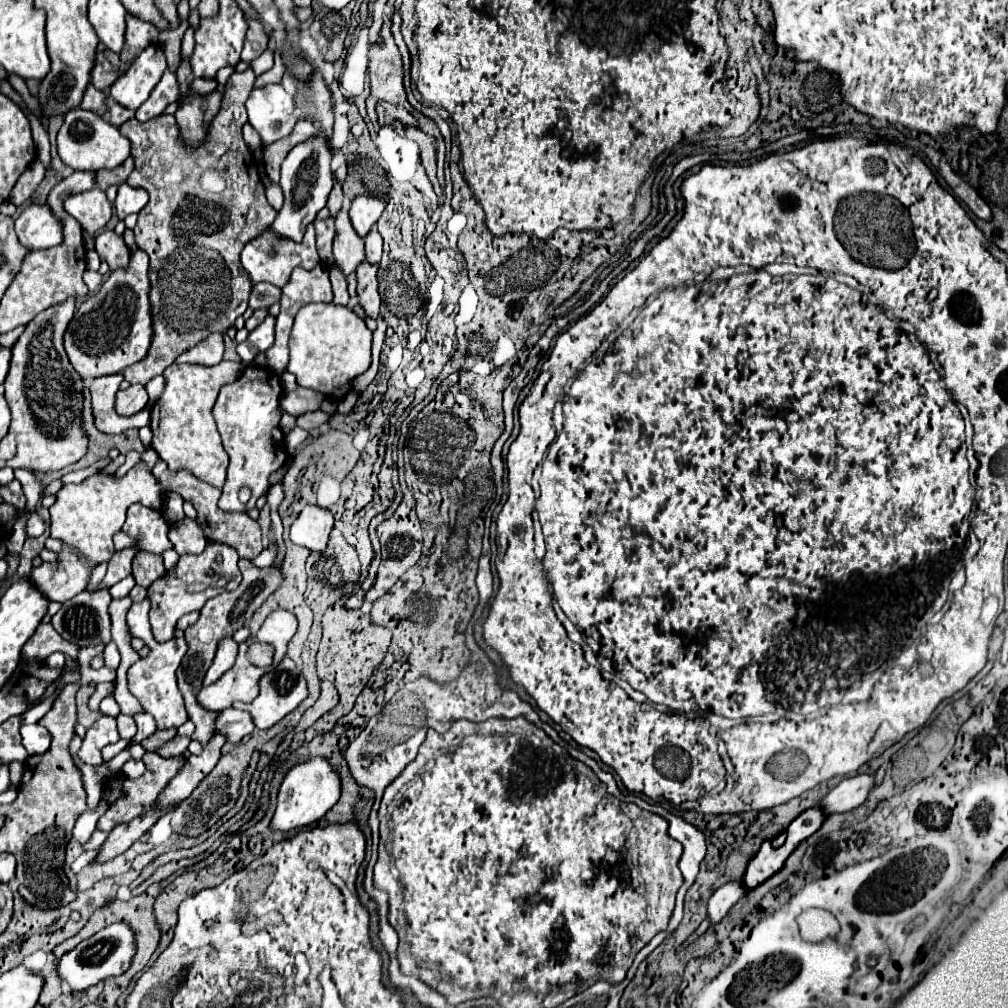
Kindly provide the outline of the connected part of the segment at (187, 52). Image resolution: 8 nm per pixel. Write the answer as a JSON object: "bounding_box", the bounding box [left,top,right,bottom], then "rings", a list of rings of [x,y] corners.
{"bounding_box":[181,26,194,59],"rings":[[[189,26],[182,39],[181,56],[189,59],[193,53],[194,47],[194,29],[191,26]]]}

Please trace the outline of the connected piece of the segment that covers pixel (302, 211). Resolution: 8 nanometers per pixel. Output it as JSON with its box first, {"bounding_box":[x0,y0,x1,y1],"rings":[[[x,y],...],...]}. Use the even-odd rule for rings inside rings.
{"bounding_box":[269,135,333,243],"rings":[[[319,135],[317,139],[311,139],[309,143],[297,145],[287,155],[287,159],[281,165],[281,189],[283,189],[285,203],[279,209],[275,221],[269,227],[277,237],[293,239],[295,243],[299,243],[303,239],[303,235],[305,235],[307,225],[313,223],[317,213],[327,205],[329,193],[331,193],[331,187],[333,187],[331,159],[333,159],[333,153],[327,147],[323,135]]]}

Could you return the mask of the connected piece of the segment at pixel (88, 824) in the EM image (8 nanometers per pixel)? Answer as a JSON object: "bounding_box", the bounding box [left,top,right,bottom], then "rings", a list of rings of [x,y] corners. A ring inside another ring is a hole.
{"bounding_box":[73,801,107,843],"rings":[[[101,801],[95,811],[85,811],[85,813],[77,819],[77,823],[75,823],[75,827],[73,827],[73,837],[75,837],[79,843],[87,843],[87,841],[91,839],[95,827],[97,827],[97,819],[99,819],[99,815],[101,815],[105,809],[107,809],[107,805],[103,805],[103,801]]]}

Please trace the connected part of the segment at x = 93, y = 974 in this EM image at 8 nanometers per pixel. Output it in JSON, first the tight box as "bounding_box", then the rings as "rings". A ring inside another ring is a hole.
{"bounding_box":[59,923,135,991],"rings":[[[111,923],[109,927],[103,927],[97,935],[81,941],[73,951],[63,955],[63,959],[59,961],[59,977],[65,979],[75,991],[85,991],[107,977],[123,975],[129,969],[135,953],[135,931],[127,923]]]}

